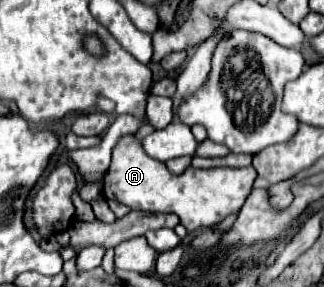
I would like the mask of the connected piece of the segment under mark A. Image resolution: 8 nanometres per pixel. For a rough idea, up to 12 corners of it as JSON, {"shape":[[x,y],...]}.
{"shape":[[134,134],[112,148],[102,196],[172,212],[188,230],[238,212],[254,166],[172,174]]}

